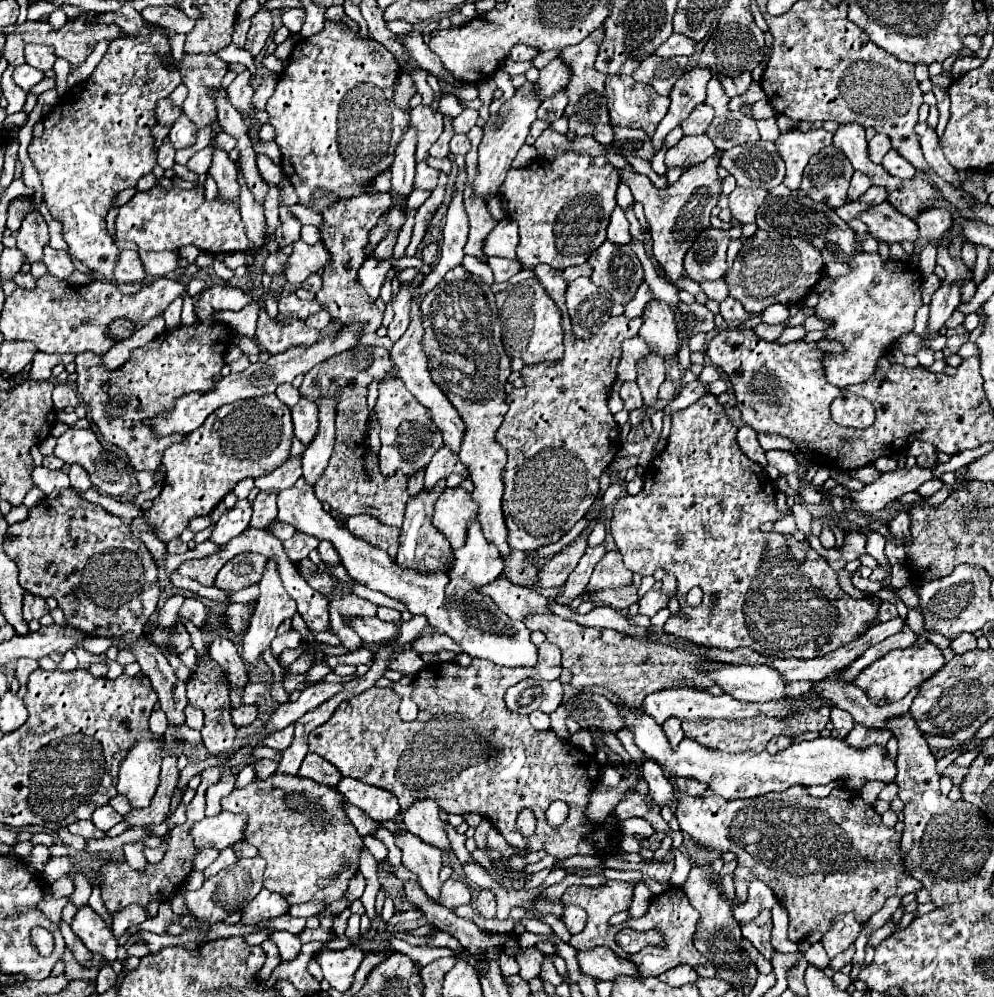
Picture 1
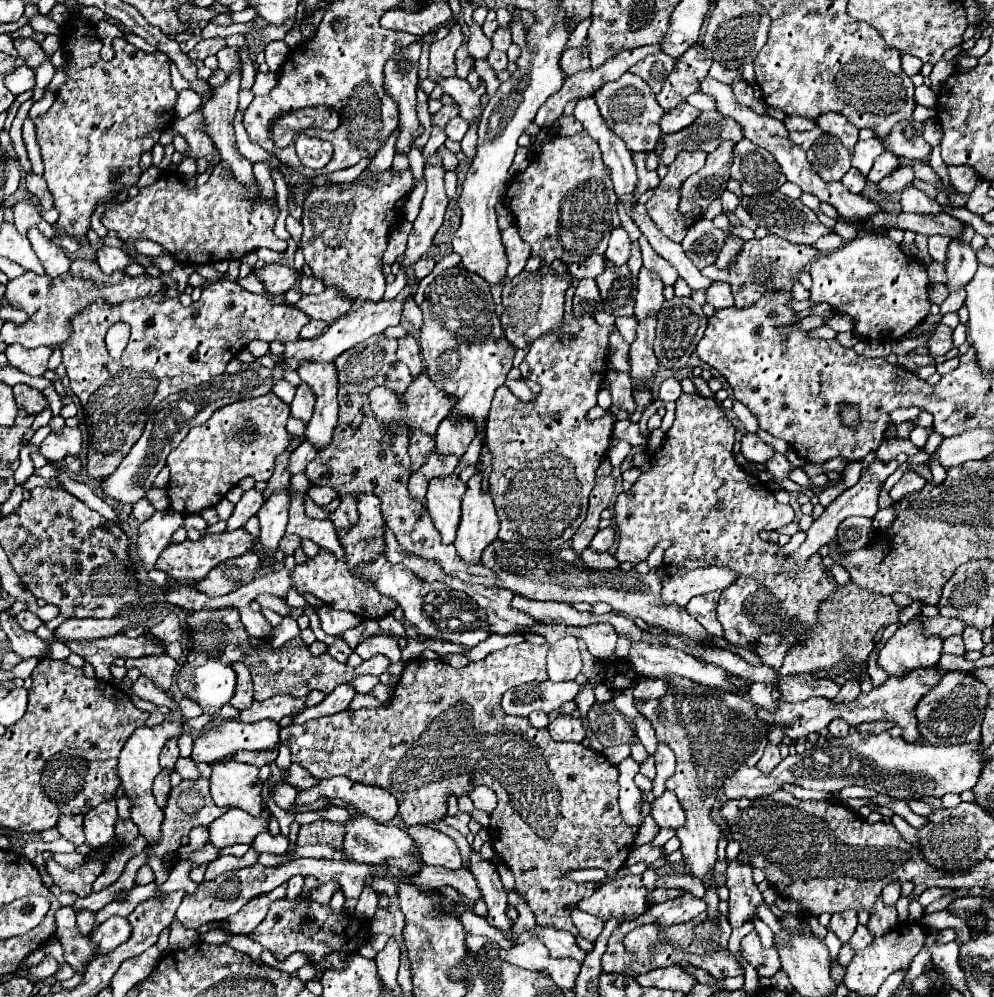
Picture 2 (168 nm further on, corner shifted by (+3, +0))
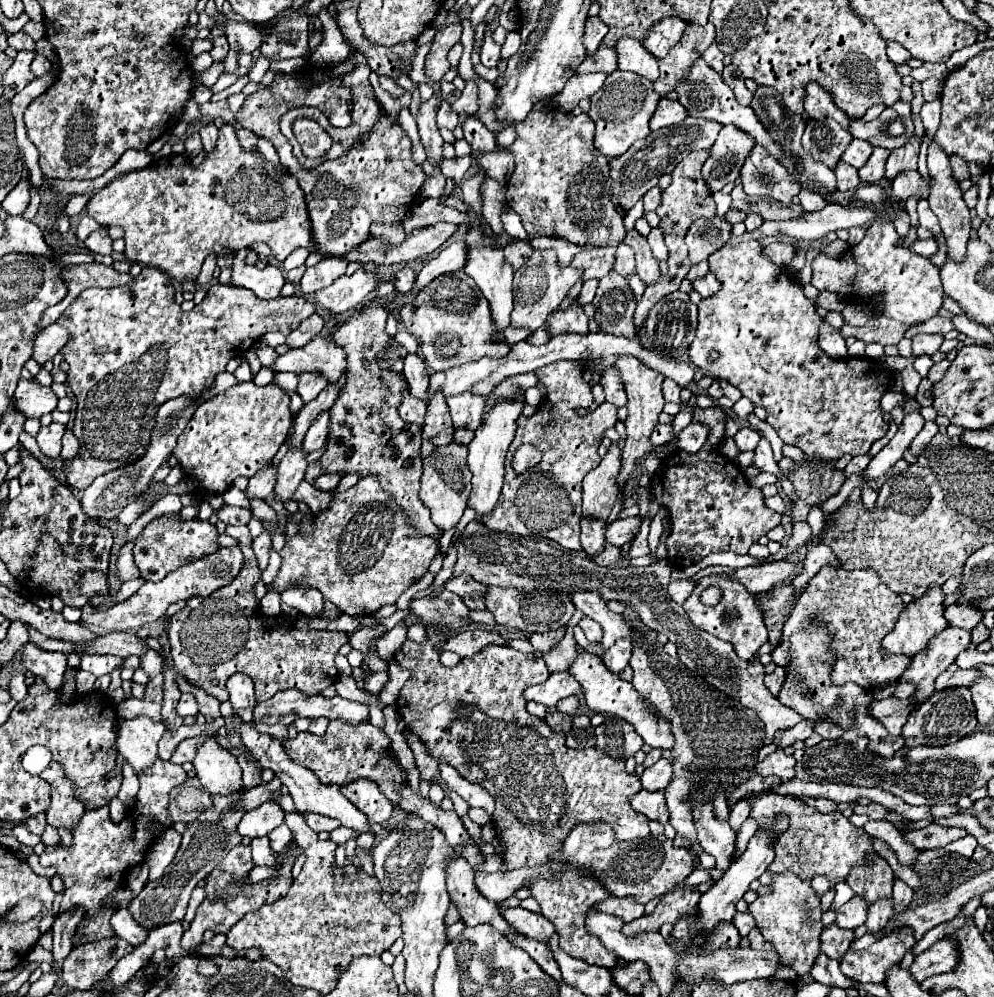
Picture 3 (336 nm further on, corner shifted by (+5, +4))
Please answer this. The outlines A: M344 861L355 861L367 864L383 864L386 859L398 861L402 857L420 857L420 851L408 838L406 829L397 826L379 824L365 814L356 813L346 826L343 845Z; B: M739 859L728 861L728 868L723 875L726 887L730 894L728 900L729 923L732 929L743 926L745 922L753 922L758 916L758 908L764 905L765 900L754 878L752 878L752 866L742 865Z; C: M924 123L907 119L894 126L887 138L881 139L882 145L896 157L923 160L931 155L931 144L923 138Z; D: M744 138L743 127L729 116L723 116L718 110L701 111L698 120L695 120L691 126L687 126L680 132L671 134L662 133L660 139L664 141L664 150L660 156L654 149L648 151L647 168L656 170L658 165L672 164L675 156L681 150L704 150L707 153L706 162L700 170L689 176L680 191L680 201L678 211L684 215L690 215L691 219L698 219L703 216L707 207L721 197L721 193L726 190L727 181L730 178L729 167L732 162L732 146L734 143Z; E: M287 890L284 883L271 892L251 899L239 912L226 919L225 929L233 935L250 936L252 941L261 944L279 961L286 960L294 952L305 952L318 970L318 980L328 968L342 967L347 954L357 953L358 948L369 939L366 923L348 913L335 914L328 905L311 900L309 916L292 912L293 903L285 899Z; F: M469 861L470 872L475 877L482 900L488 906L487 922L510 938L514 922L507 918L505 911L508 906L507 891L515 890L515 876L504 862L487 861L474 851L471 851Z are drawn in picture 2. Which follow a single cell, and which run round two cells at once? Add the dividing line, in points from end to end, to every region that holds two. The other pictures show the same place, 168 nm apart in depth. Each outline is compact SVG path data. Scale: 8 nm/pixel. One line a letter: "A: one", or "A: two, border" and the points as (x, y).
A: one
B: one
C: one
D: two, border (733, 143), (729, 140), (722, 141), (707, 153)
E: two, border (284, 898), (276, 900), (269, 907), (264, 917), (248, 935)
F: two, border (495, 862), (493, 864), (502, 887), (506, 892)

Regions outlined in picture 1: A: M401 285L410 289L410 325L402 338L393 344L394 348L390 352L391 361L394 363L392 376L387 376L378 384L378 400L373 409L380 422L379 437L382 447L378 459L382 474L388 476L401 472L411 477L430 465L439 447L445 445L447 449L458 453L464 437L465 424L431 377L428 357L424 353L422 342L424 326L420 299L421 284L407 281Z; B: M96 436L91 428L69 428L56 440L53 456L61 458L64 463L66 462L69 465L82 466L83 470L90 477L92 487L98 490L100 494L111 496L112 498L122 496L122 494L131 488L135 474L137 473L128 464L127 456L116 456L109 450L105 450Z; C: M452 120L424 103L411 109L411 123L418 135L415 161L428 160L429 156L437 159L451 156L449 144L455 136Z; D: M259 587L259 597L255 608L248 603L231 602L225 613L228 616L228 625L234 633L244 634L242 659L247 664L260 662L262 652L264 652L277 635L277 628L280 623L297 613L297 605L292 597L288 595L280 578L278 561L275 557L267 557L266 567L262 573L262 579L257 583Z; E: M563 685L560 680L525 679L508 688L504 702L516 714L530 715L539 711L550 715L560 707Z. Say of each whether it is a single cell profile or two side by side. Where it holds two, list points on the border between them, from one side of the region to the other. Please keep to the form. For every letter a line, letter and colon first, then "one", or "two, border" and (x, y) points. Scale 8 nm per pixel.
A: two, border (392, 376), (396, 376), (430, 412), (430, 417), (441, 433), (444, 444)
B: one
C: two, border (445, 116), (441, 133), (429, 147), (428, 153), (430, 155)
D: two, border (255, 608), (249, 621), (244, 634)
E: one

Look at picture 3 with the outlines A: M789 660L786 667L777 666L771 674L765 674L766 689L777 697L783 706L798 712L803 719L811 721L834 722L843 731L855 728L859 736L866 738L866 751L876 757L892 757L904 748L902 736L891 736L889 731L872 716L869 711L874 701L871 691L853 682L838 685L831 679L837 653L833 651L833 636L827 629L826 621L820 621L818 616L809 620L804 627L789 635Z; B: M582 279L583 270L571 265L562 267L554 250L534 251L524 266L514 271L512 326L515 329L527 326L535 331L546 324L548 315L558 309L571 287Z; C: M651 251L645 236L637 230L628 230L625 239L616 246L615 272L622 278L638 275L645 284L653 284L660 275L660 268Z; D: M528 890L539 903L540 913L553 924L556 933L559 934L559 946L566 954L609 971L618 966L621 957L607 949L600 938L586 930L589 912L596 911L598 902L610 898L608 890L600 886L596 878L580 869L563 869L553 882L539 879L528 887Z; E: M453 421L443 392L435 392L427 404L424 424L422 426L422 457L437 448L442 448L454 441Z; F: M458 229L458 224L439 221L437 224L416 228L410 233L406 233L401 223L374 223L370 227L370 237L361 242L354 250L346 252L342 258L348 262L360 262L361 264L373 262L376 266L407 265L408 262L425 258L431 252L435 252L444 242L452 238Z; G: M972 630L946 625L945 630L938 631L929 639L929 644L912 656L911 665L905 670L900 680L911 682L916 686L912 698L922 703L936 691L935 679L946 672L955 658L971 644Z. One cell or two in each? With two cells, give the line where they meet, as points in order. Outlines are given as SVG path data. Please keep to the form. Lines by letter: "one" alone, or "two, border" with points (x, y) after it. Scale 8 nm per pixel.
A: two, border (786, 667), (785, 677), (777, 691), (777, 696)
B: one
C: two, border (622, 243), (624, 242), (633, 250), (637, 274)
D: one
E: one
F: two, border (406, 233), (395, 243), (392, 243), (384, 235), (370, 236)
G: one

